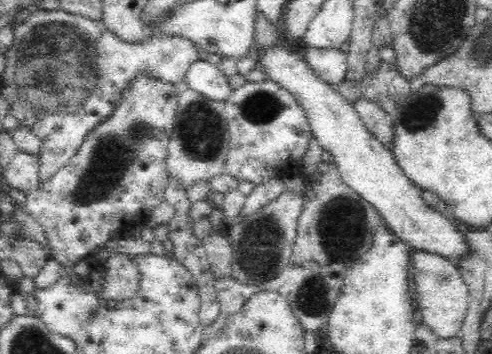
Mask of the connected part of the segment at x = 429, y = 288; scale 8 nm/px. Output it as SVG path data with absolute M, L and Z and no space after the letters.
M423 250L410 253L409 262L413 304L418 306L422 319L440 338L448 338L459 333L466 312L468 296L467 284L459 266L439 255Z

